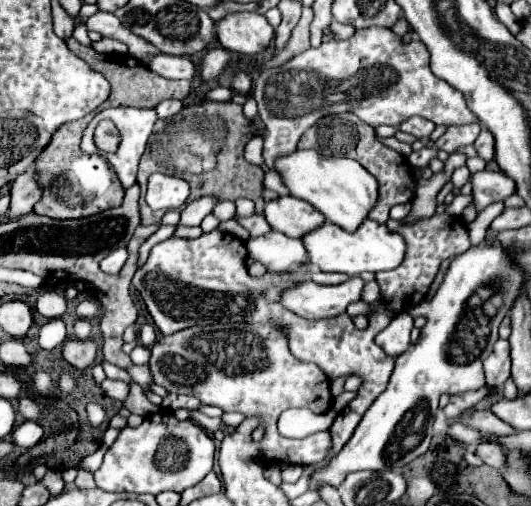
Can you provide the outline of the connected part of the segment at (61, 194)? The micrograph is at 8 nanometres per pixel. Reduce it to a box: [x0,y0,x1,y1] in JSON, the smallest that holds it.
[35,117,125,219]

